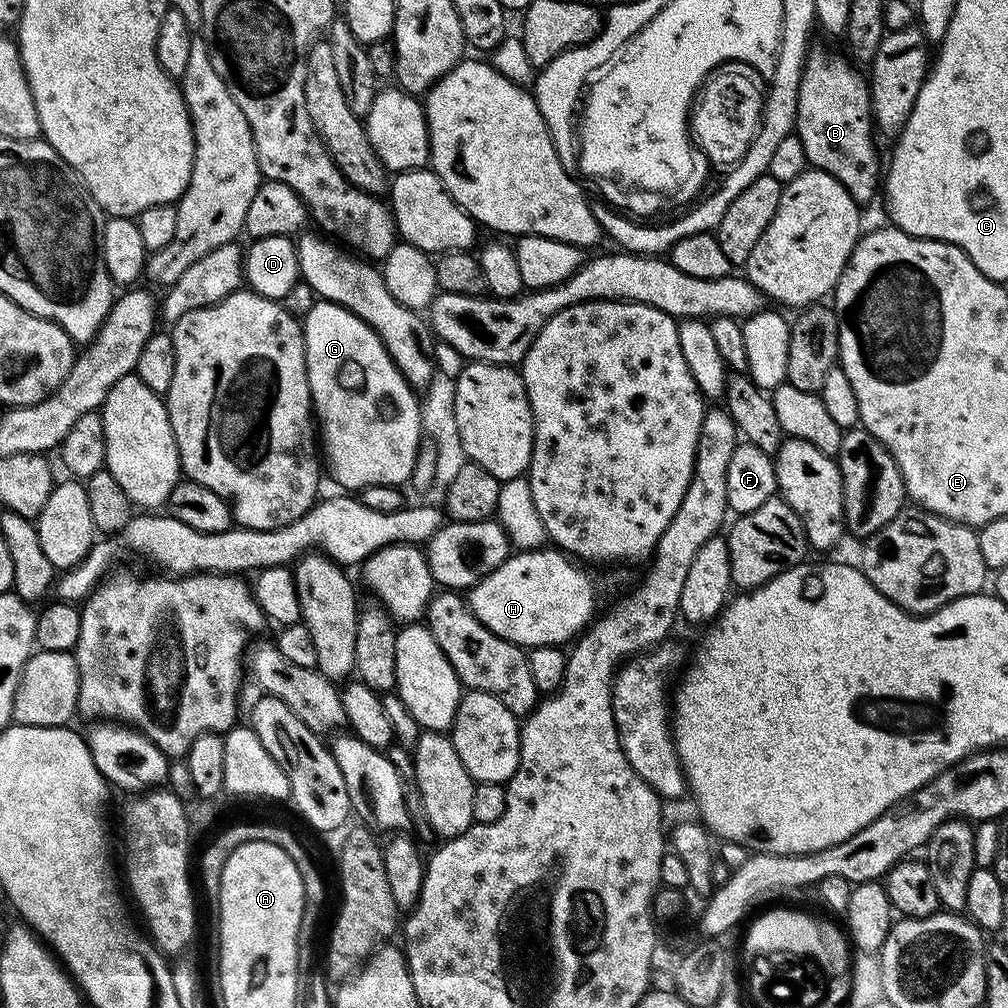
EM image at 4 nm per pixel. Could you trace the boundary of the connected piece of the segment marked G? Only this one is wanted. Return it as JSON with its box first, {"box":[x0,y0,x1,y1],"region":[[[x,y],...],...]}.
{"box":[302,302,422,490],"region":[[[316,302],[303,317],[302,327],[308,385],[327,471],[328,468],[332,471],[333,478],[344,490],[400,486],[403,480],[411,481],[416,455],[422,448],[422,404],[419,399],[416,401],[417,393],[400,373],[378,333],[354,313],[329,302]]]}

